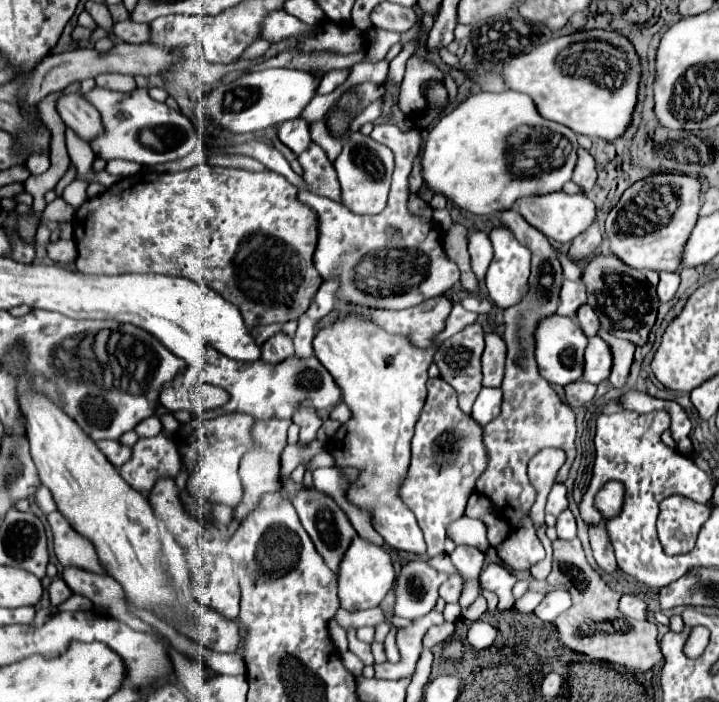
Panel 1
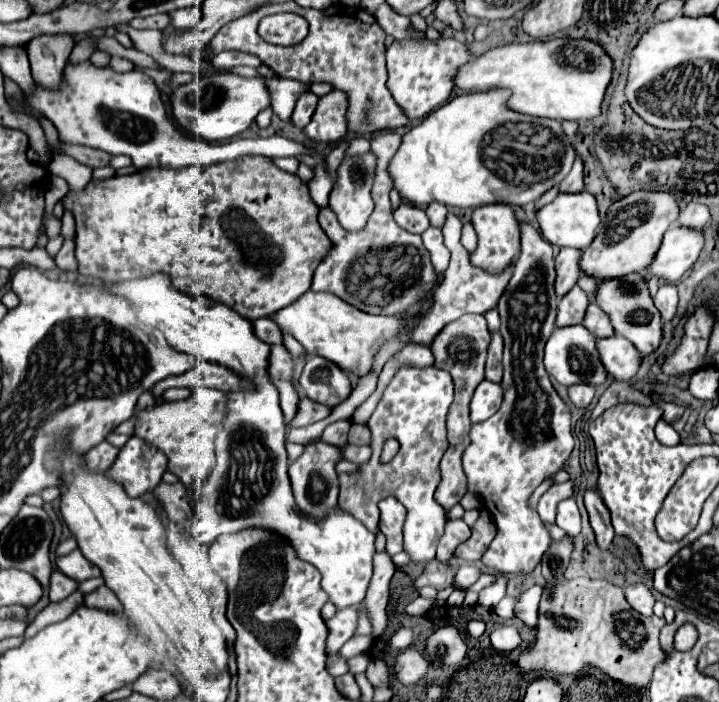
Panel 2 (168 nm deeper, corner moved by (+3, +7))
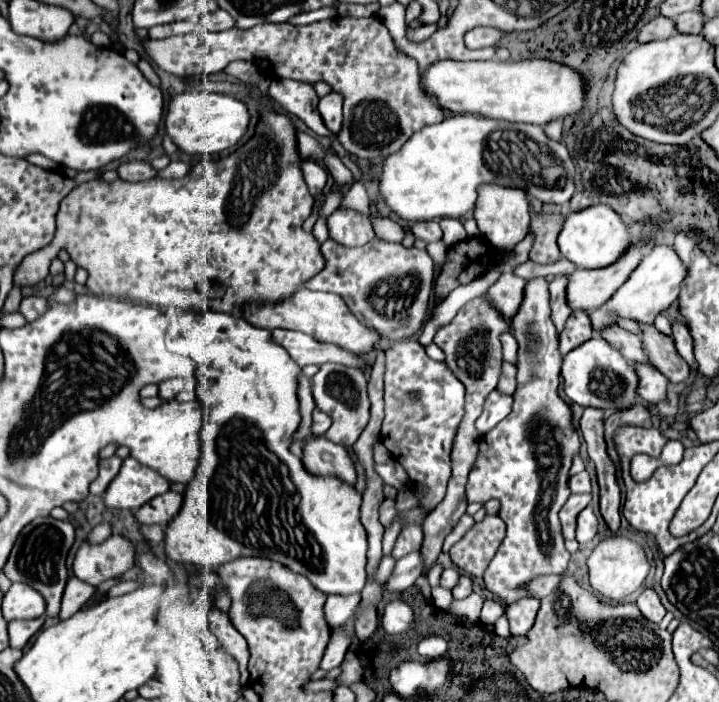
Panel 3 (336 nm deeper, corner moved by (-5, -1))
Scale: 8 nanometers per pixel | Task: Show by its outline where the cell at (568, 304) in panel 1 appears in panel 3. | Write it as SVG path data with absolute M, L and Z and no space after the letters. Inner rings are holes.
M574 310L560 332L560 352L568 354L572 348L580 346L582 342L590 340L594 336L594 330L590 328L590 314Z

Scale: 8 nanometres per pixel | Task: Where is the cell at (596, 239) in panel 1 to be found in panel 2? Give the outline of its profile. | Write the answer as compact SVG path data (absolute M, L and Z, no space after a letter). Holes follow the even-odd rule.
M562 248L558 252L558 256L556 256L556 282L554 282L554 292L558 296L568 294L570 288L580 278L578 256L582 256L582 252L578 252L576 248Z

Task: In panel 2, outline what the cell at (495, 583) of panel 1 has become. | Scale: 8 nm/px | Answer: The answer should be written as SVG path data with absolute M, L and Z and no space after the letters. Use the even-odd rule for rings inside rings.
M464 564L464 566L458 568L456 578L454 578L454 584L456 584L458 590L466 590L466 588L470 588L470 586L478 580L480 574L482 574L482 572L480 572L476 566L472 566L472 564Z

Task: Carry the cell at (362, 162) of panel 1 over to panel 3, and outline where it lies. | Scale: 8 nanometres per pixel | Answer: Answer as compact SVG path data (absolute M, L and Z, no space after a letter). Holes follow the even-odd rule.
M338 208L328 216L328 228L330 236L344 246L362 246L374 238L370 218L352 208Z

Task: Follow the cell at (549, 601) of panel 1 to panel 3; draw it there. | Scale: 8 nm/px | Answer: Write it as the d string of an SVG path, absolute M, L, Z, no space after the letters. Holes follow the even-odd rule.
M524 598L516 600L506 608L506 616L510 622L512 636L526 636L526 632L534 626L536 612L540 608L540 600L536 598Z

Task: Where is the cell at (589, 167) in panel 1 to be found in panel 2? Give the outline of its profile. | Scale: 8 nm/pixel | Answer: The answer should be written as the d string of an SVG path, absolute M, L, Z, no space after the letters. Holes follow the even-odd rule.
M576 158L570 174L568 174L568 176L562 180L562 184L560 184L560 192L568 192L568 194L582 192L582 190L584 190L582 178L584 178L584 176L582 176L582 160Z

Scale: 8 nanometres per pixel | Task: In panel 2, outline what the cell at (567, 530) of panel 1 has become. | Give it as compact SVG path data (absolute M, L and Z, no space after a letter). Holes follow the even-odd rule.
M574 498L562 500L558 504L558 514L556 514L556 524L568 534L568 536L578 536L580 534L580 510L576 506Z

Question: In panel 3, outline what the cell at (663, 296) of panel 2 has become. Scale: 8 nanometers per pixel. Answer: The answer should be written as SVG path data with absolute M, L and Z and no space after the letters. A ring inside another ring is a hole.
M672 320L672 338L676 342L676 350L680 352L680 356L688 362L690 368L696 368L696 360L694 360L694 352L692 352L692 336L686 328L684 320Z

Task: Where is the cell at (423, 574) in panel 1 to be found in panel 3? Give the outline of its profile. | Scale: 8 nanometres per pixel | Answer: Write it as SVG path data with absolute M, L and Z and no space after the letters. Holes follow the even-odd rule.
M446 568L446 570L442 572L440 586L442 586L442 588L448 588L448 590L452 590L452 588L458 584L458 580L460 580L460 572L458 572L456 568Z

